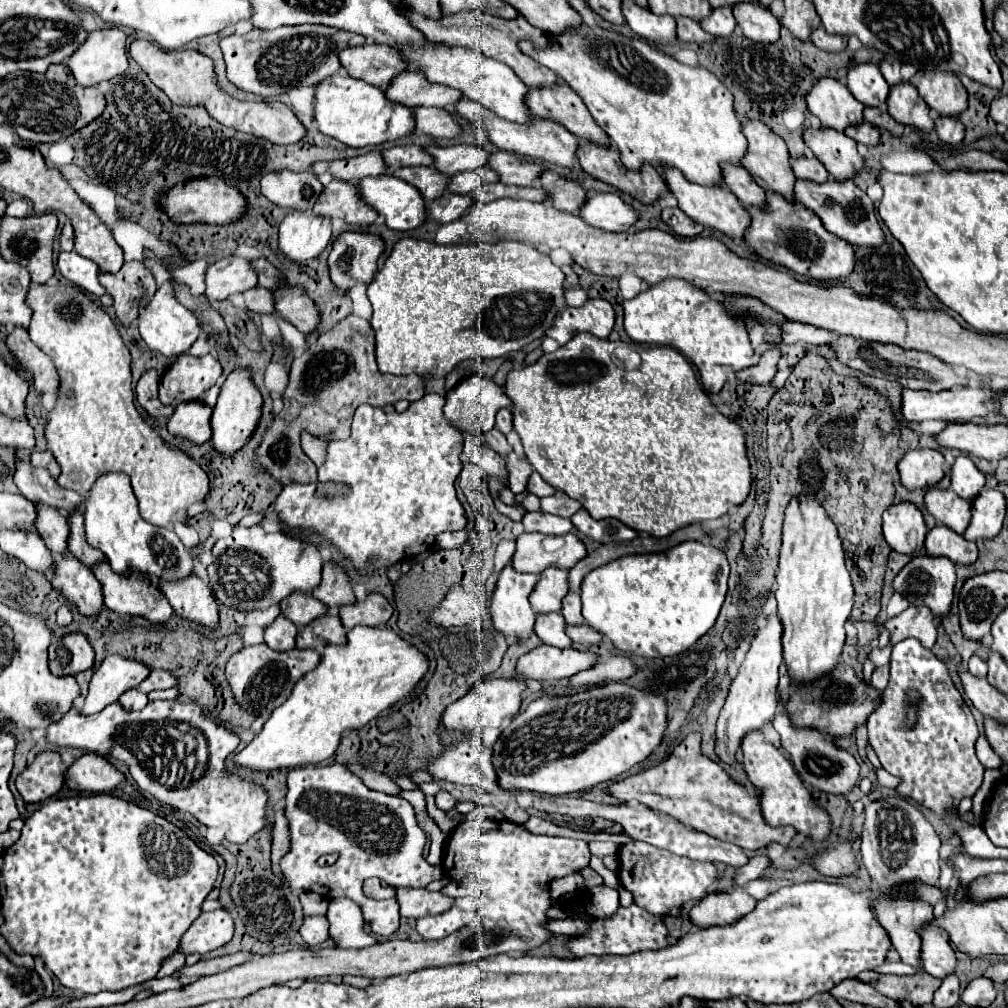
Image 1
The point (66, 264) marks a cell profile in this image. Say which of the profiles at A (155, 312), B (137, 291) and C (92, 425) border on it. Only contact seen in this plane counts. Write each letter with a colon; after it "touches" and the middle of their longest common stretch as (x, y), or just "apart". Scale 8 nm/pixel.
A: apart
B: touches (100, 283)
C: touches (74, 284)

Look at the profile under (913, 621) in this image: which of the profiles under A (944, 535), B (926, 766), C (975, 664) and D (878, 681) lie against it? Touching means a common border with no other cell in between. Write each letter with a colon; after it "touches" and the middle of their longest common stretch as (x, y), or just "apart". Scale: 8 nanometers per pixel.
A: apart
B: touches (915, 639)
C: apart
D: apart

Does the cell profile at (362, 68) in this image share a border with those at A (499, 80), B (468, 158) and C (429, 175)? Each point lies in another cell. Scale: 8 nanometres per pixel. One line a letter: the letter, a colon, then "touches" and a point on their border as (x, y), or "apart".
A: touches (400, 57)
B: apart
C: apart

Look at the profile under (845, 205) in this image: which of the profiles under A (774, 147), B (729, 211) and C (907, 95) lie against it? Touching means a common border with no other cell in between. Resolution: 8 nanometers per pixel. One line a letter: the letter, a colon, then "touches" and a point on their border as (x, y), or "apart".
A: touches (794, 191)
B: apart
C: apart

